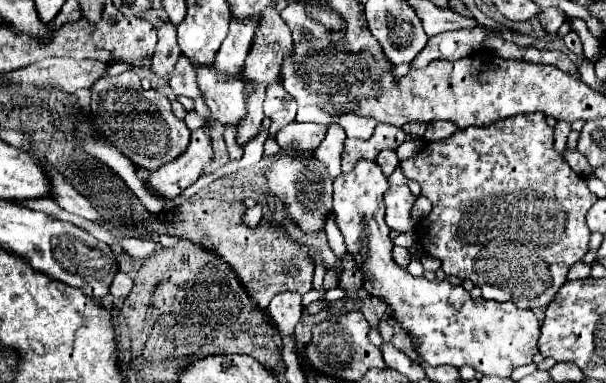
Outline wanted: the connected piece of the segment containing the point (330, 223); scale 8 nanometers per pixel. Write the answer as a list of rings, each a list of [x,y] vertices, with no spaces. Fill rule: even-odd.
[[[328,214],[328,218],[326,218],[326,238],[328,238],[330,250],[336,254],[338,260],[342,260],[342,256],[344,256],[348,250],[346,250],[346,244],[344,244],[344,240],[342,240],[342,234],[338,232],[338,226],[336,226],[336,222],[334,222],[334,214]]]

